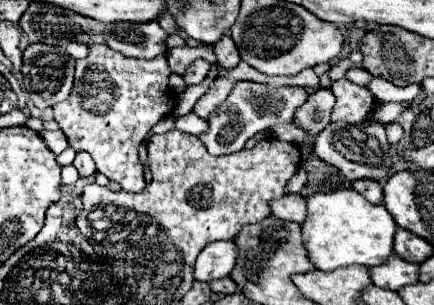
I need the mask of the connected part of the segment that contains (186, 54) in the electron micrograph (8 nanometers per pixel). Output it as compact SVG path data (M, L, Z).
M203 45L203 47L173 47L167 53L167 63L171 67L171 73L177 75L185 75L187 67L195 61L195 59L207 59L209 63L215 63L215 55L213 55L213 47Z

